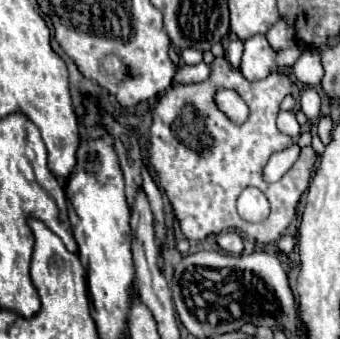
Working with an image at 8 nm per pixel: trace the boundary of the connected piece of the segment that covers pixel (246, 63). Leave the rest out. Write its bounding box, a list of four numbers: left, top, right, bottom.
[239,36,299,80]

